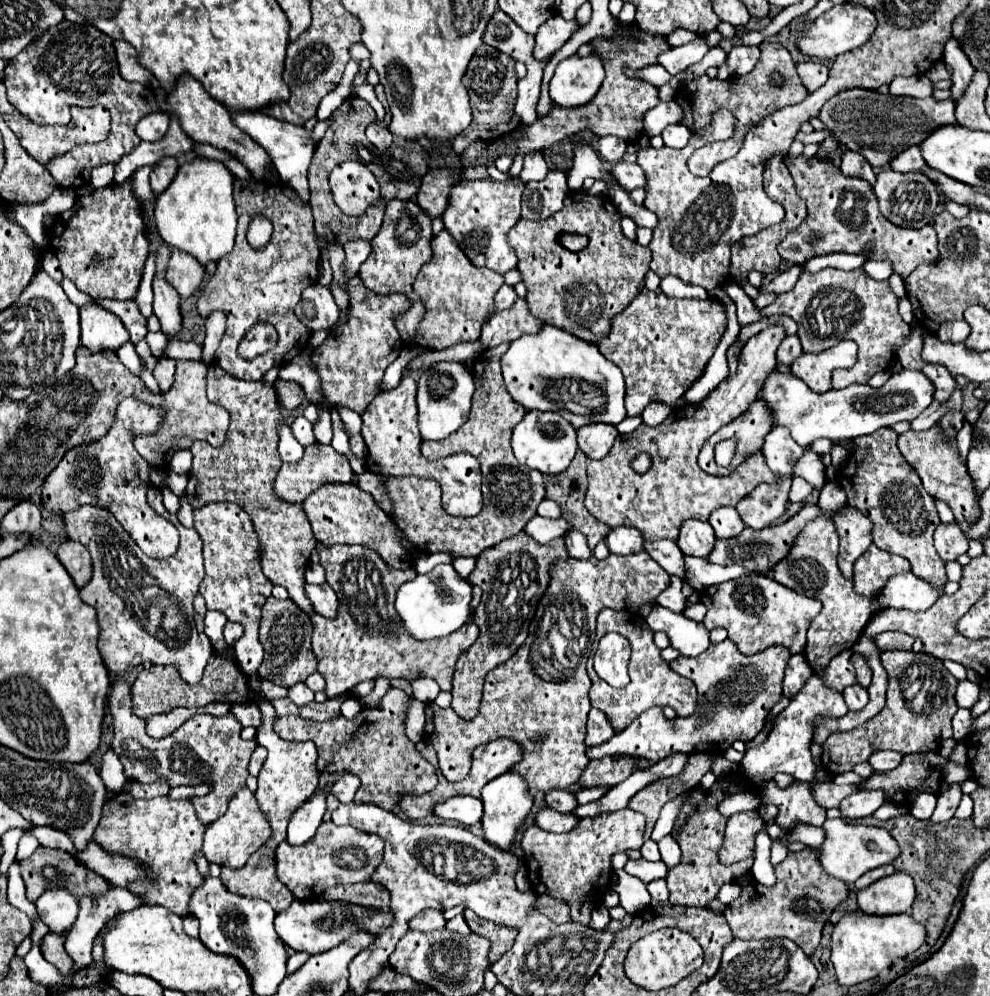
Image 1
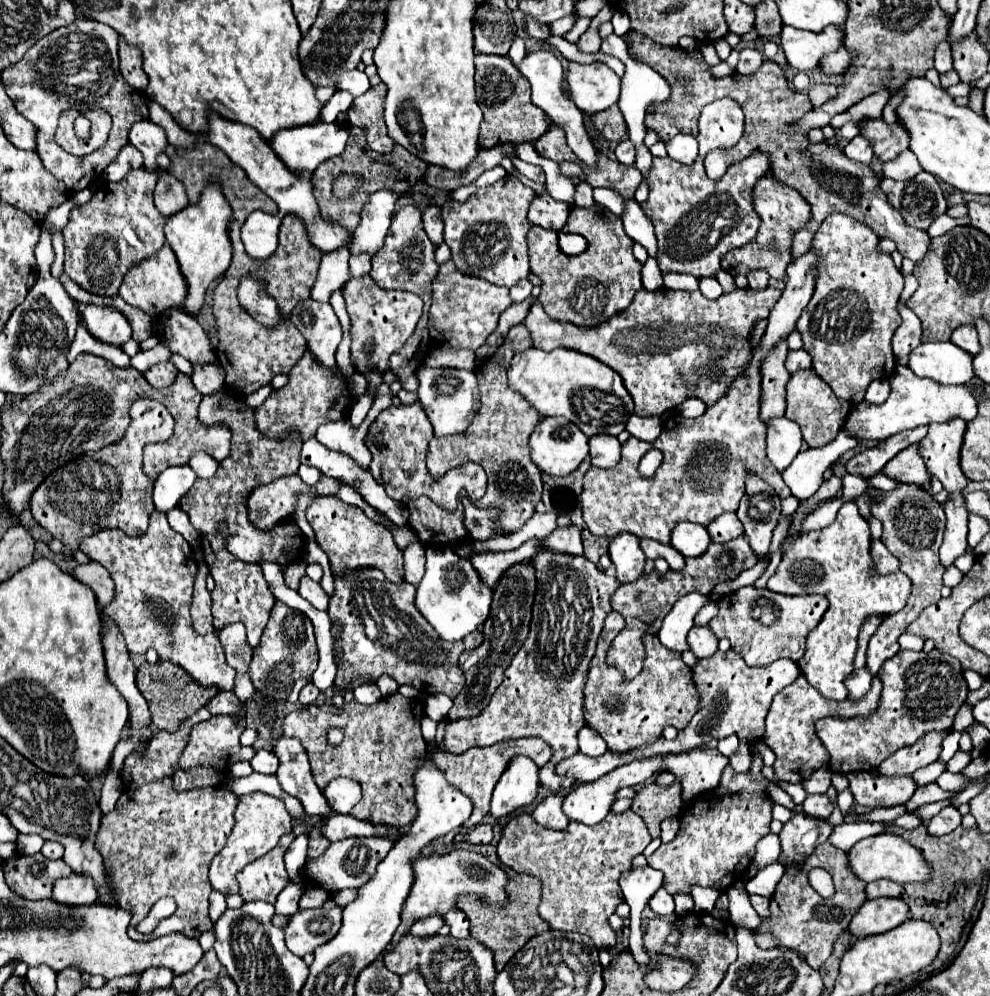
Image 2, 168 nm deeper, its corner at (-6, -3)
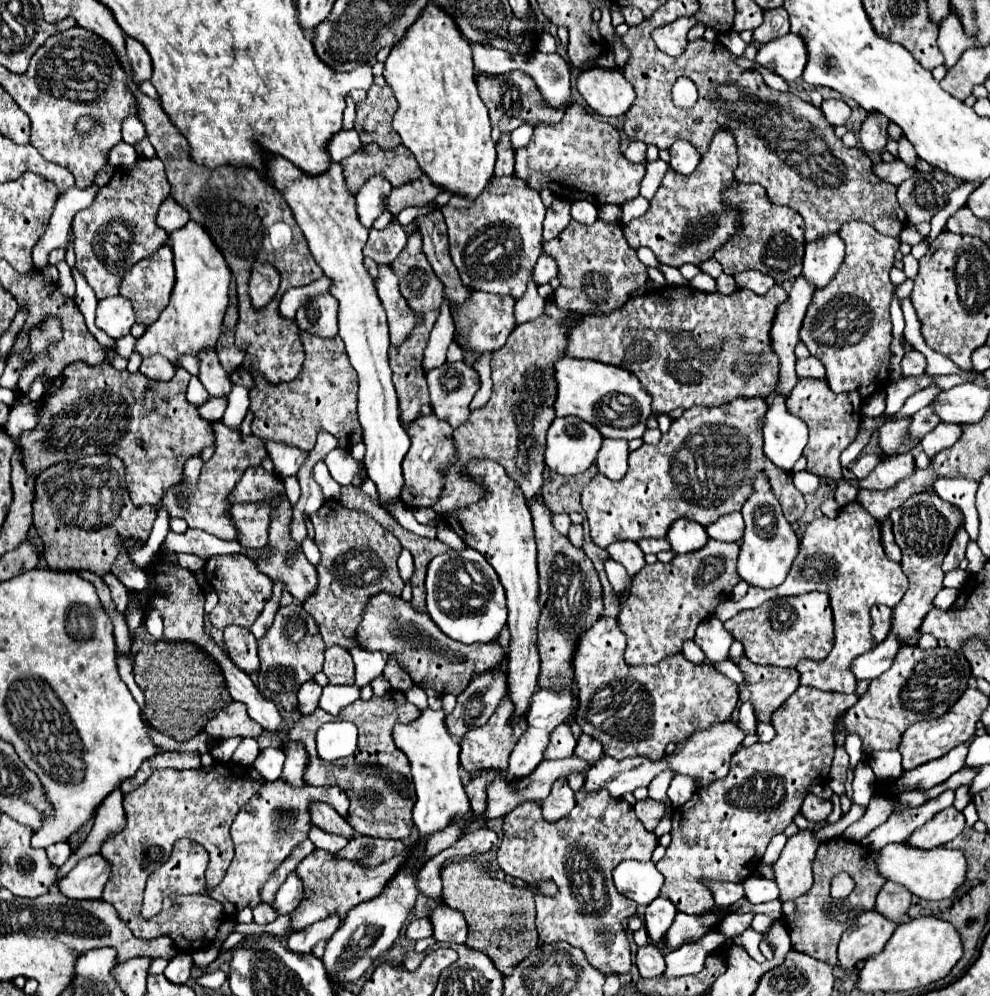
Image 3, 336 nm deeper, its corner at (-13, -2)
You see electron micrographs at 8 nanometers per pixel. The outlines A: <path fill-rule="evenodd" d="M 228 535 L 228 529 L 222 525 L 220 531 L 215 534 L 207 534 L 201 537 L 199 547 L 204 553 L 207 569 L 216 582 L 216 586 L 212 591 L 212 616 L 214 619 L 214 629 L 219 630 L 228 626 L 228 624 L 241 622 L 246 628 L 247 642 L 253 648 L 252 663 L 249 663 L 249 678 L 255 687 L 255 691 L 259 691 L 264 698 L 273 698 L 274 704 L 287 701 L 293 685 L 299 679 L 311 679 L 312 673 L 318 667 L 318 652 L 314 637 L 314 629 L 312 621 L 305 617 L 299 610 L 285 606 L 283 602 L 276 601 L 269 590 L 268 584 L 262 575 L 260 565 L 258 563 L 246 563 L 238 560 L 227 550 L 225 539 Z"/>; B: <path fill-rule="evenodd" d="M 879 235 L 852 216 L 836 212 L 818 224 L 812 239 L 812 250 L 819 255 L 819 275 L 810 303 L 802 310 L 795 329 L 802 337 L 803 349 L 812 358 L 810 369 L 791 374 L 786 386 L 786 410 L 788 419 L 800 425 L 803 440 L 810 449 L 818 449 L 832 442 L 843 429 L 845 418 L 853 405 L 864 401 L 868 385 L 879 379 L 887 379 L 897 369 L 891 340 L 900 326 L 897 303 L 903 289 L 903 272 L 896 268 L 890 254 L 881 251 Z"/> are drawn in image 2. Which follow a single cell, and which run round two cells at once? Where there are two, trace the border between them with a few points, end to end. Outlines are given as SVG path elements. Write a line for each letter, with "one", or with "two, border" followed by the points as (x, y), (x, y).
A: two, border (276, 601), (271, 607), (255, 649)
B: two, border (811, 367), (837, 397), (847, 400), (852, 405)

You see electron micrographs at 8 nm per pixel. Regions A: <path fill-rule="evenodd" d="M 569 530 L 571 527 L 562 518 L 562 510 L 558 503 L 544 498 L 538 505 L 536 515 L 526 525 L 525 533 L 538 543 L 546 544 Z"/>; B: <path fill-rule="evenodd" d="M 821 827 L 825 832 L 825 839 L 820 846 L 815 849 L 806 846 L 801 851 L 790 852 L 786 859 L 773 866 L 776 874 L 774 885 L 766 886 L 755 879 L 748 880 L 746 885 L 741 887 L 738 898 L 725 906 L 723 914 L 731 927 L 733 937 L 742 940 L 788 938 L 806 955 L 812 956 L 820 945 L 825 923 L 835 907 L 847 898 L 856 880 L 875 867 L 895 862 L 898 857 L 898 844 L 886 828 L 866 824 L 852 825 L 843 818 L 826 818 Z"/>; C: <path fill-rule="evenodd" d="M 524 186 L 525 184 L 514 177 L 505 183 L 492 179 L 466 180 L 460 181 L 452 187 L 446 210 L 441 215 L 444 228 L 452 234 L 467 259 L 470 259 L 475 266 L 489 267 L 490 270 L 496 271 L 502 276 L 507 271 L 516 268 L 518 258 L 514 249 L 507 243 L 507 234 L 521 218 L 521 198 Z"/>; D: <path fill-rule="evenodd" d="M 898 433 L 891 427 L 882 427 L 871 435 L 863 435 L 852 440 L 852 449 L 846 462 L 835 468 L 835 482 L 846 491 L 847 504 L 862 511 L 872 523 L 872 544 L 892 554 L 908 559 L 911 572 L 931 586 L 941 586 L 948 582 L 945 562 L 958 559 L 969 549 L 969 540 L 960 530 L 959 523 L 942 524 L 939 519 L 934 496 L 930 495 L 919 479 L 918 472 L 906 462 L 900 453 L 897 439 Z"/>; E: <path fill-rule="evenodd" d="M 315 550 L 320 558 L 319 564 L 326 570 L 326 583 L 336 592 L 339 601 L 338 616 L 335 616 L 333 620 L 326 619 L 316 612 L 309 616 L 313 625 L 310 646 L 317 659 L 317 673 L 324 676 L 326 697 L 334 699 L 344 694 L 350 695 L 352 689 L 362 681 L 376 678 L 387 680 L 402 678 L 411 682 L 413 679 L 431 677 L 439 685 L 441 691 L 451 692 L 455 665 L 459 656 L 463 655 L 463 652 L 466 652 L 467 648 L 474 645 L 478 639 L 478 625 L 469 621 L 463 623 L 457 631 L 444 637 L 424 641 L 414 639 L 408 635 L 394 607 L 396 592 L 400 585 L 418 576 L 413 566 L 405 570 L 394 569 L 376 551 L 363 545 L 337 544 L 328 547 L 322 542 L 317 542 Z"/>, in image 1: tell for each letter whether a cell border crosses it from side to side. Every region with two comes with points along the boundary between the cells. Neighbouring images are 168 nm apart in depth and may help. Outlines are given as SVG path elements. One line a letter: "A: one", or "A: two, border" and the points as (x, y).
A: two, border (536, 514), (548, 518), (561, 517)
B: two, border (814, 849), (821, 866), (829, 874), (842, 880), (850, 887)
C: one
D: two, border (940, 522), (933, 531), (932, 539), (935, 551), (944, 562)
E: one

